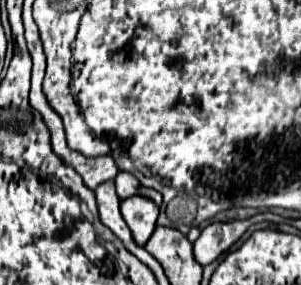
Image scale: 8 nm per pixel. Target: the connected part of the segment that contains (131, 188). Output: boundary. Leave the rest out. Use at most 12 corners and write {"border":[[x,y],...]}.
{"border":[[131,173],[115,177],[121,199],[141,195],[161,205],[161,193],[143,187]]}

